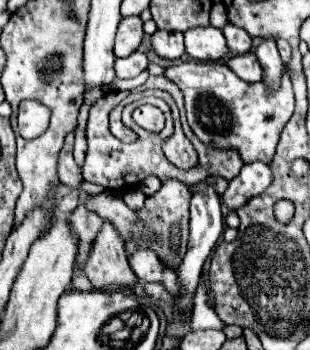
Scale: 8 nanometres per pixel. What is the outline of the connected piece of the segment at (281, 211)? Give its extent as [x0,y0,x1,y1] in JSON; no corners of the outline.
[276,200,294,224]

